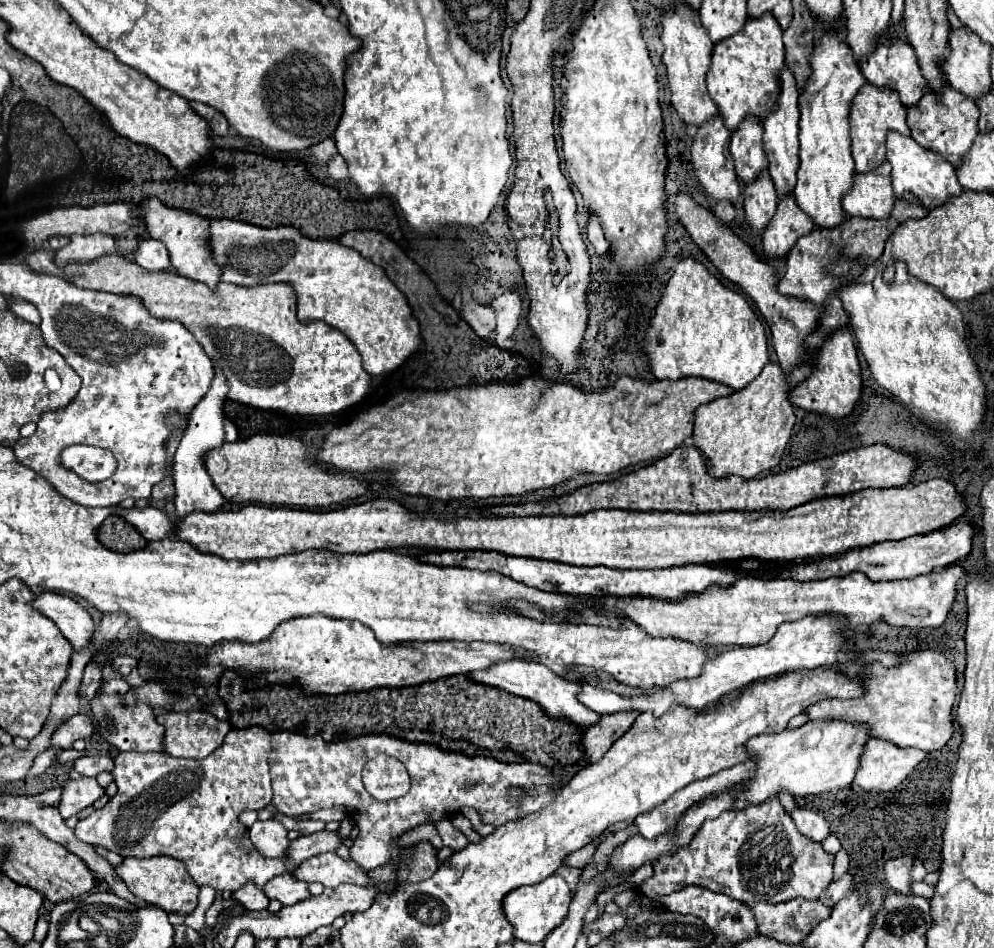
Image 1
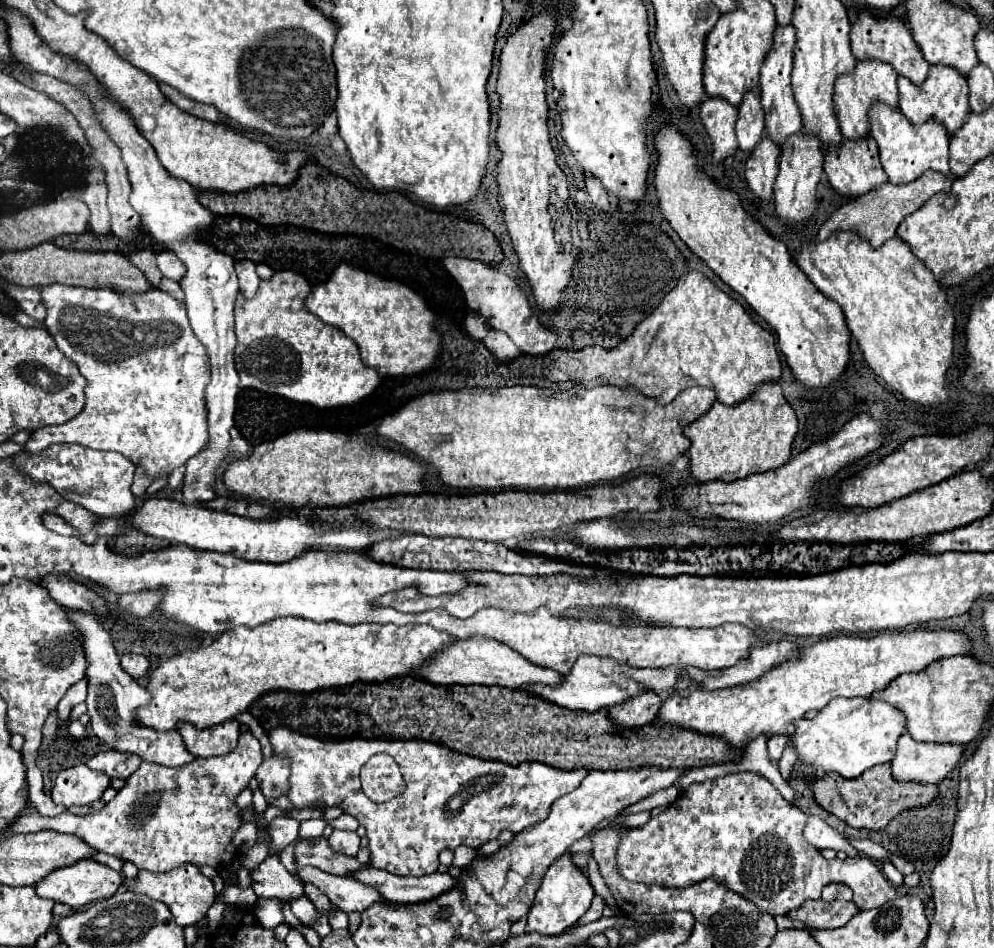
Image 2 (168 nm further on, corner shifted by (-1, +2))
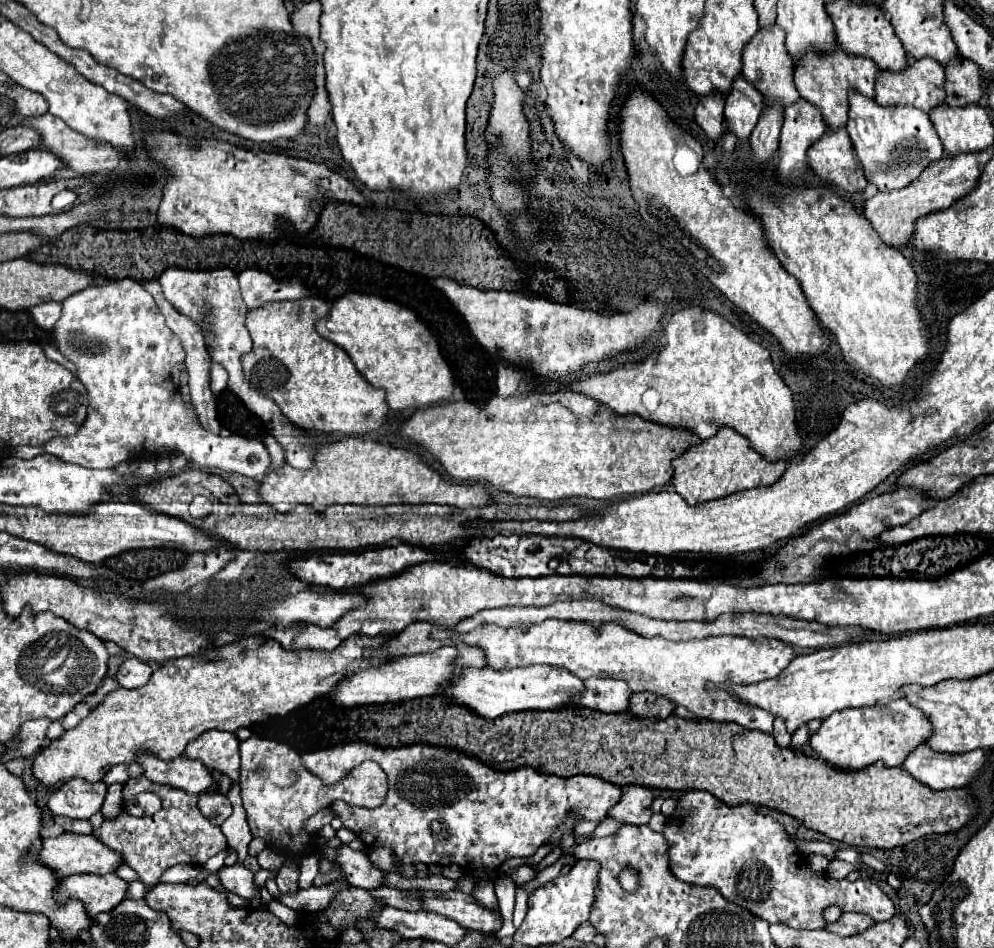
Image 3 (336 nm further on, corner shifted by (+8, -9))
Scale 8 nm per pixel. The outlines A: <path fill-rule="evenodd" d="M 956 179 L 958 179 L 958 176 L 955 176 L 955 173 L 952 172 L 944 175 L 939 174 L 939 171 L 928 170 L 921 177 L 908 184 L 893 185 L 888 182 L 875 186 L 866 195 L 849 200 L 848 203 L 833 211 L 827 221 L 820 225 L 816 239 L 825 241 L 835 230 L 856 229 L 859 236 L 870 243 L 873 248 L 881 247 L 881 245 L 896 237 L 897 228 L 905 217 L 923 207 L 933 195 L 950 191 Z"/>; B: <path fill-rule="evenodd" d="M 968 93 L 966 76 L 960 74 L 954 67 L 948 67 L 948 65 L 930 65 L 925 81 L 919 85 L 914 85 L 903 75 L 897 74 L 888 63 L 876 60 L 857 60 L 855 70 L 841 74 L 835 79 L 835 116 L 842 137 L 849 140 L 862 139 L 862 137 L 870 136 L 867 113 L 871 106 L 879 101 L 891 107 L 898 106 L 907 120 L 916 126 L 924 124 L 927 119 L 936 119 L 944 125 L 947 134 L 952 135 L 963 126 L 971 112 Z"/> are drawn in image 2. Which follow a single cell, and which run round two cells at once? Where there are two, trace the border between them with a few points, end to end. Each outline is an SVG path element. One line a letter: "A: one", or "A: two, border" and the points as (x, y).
A: one
B: two, border (898, 74), (896, 79), (898, 105)

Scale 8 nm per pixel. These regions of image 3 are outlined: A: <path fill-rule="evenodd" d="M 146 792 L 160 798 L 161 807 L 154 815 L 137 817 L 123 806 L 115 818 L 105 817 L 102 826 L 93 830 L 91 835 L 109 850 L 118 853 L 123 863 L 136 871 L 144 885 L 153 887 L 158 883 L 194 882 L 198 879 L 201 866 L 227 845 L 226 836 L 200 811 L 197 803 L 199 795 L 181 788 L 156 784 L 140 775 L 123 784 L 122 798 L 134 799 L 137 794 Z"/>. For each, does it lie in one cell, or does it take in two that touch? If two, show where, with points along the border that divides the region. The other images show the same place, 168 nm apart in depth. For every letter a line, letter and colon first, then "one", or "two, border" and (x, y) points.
A: two, border (200, 867), (192, 863), (175, 863), (159, 878), (160, 882)

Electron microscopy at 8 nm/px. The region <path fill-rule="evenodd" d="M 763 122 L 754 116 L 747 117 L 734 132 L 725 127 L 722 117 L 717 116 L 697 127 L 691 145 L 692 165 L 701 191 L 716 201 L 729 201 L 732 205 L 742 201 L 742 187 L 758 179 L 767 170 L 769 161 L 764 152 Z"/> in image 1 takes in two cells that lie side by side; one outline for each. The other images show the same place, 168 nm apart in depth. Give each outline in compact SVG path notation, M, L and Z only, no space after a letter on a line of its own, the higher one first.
M717 116L697 127L697 133L691 145L692 165L701 191L716 201L729 201L732 205L742 201L742 183L735 172L734 161L729 152L729 141L732 132L725 127L722 117Z
M754 116L747 117L732 132L729 152L742 185L752 183L767 170L769 161L764 152L763 134L763 122L759 122Z

